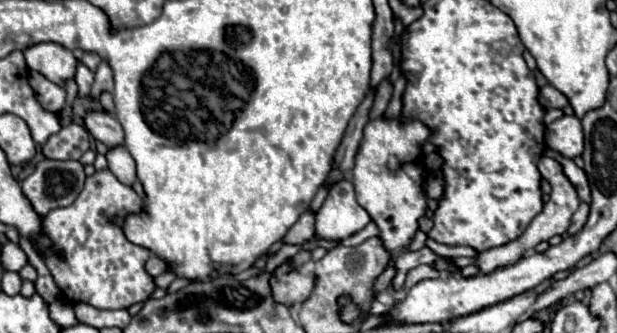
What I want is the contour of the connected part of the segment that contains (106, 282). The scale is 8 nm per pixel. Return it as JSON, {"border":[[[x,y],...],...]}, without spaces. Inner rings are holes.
{"border":[[[102,169],[86,177],[82,193],[70,207],[54,209],[44,217],[40,235],[48,235],[52,245],[40,245],[40,235],[30,241],[50,269],[64,299],[72,303],[88,303],[96,309],[126,309],[150,297],[156,287],[152,277],[144,271],[150,251],[130,243],[122,229],[108,221],[122,219],[128,211],[140,209],[142,199],[134,193],[134,189],[122,185],[110,169]]]}

